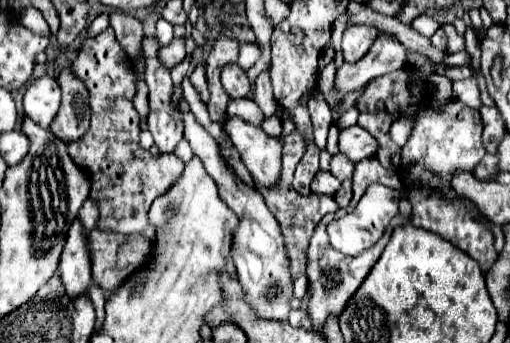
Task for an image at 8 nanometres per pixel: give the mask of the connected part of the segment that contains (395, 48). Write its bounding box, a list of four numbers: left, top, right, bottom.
[336,35,408,95]

